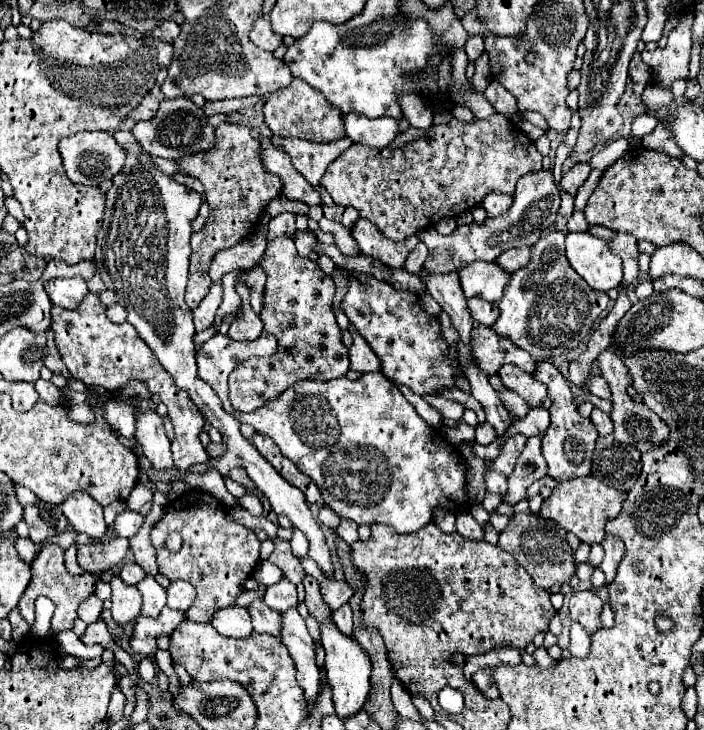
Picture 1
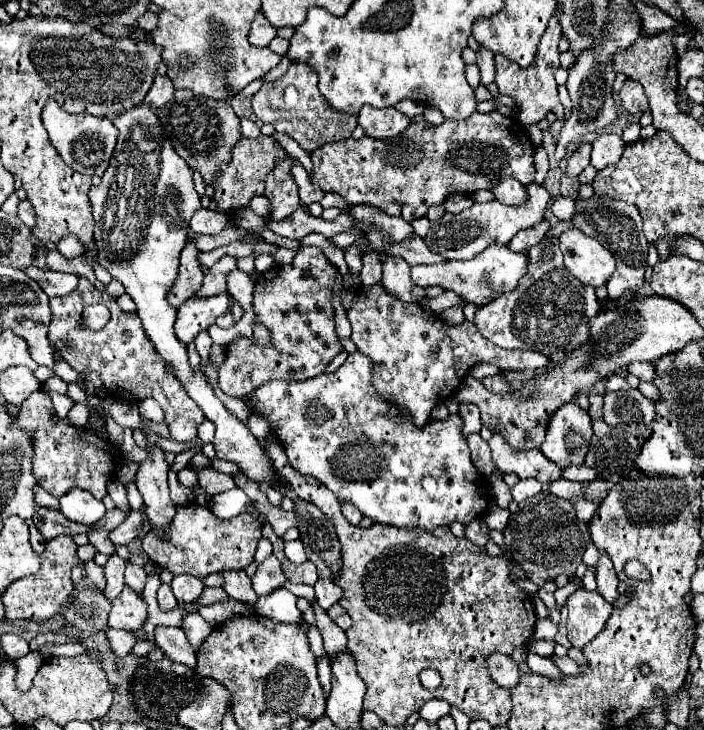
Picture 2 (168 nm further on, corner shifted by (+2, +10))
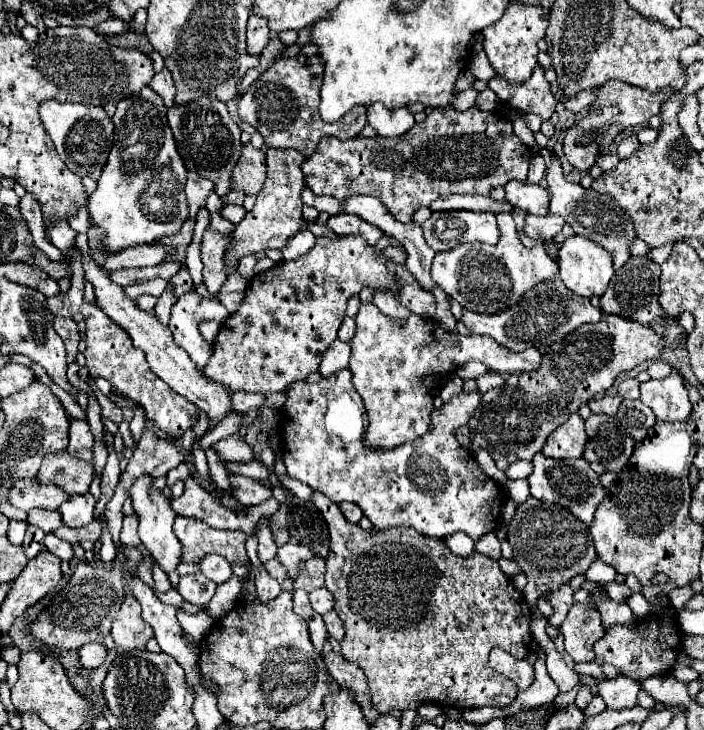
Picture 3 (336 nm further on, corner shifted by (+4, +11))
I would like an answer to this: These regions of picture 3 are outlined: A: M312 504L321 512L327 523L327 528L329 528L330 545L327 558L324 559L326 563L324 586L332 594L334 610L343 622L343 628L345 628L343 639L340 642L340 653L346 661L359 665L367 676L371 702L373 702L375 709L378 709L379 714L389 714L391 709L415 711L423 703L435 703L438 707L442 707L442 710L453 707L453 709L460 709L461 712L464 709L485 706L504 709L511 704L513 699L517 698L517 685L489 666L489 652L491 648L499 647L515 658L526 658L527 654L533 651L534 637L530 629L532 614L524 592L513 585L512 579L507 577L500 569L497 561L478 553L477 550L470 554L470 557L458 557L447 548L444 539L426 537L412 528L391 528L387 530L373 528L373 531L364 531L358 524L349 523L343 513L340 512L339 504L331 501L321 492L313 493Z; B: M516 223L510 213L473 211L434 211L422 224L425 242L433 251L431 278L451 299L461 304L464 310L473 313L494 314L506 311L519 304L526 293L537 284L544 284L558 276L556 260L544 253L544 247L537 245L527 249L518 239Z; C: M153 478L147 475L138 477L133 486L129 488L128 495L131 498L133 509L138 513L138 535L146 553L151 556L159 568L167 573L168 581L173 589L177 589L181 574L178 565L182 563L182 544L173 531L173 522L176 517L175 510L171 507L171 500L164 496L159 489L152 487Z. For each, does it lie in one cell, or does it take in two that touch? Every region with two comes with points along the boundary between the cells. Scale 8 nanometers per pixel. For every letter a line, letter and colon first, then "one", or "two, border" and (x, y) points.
A: one
B: two, border (496, 214), (499, 235), (494, 244), (480, 241), (463, 242), (448, 250), (435, 252)
C: one

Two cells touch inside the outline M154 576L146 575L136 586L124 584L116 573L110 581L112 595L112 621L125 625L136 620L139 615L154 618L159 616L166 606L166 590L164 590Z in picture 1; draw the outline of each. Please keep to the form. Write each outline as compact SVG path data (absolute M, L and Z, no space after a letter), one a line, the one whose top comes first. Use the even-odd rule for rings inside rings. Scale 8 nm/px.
M116 573L110 582L112 589L110 601L113 604L110 609L113 616L112 621L124 627L140 615L142 595L136 586L124 584Z
M146 575L136 587L142 595L142 610L140 615L154 618L159 616L166 606L166 590L164 590L154 576Z

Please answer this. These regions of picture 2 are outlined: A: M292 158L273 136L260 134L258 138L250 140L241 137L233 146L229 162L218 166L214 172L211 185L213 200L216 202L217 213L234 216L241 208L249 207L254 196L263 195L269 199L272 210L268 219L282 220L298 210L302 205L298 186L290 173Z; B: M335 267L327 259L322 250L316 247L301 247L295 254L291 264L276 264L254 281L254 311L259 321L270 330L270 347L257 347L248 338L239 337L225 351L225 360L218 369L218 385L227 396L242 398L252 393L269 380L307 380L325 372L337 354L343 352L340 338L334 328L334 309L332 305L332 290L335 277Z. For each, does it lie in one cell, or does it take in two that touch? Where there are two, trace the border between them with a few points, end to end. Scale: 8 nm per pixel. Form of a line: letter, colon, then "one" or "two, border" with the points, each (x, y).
A: two, border (289, 157), (280, 162), (267, 175), (264, 181), (264, 193)
B: one

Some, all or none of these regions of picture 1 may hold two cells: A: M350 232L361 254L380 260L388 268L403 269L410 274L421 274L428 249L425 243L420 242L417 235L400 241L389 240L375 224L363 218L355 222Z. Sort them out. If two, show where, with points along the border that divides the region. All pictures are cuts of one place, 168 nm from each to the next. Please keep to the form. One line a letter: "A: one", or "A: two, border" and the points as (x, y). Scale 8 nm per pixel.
A: two, border (419, 241), (406, 256), (402, 263), (402, 268)

